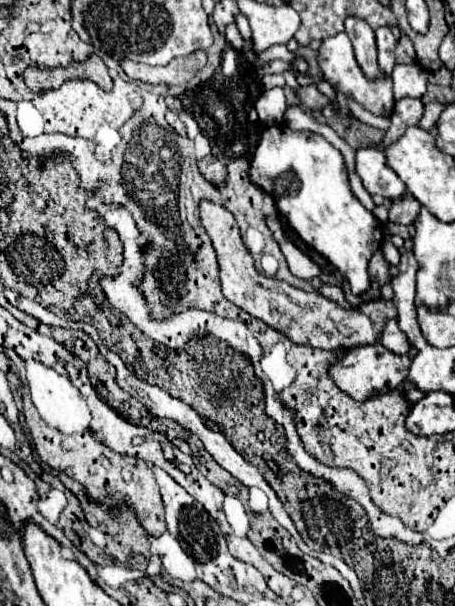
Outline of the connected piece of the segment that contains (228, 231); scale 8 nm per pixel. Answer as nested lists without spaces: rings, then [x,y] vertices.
[[[203,200],[199,208],[201,208],[201,222],[217,252],[221,290],[229,302],[237,304],[241,310],[259,318],[267,326],[283,332],[295,344],[309,344],[321,350],[351,350],[355,346],[375,344],[379,340],[379,334],[375,332],[371,318],[365,316],[363,312],[355,308],[343,308],[337,302],[327,300],[319,292],[303,292],[299,288],[289,286],[287,282],[259,274],[253,266],[251,254],[241,242],[241,234],[231,212],[209,200]]]

